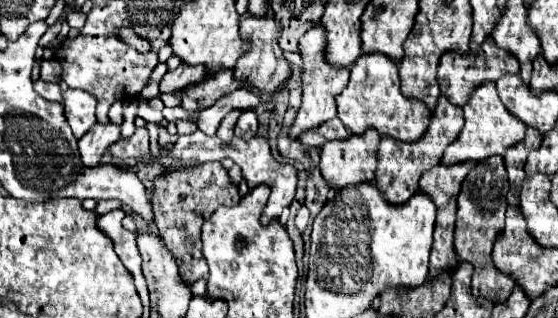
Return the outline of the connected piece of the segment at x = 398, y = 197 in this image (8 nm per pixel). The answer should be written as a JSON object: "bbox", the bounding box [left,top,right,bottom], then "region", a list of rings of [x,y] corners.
{"bbox":[375,95,463,203],"region":[[[441,95],[437,101],[437,109],[433,109],[433,113],[431,113],[431,123],[421,139],[405,143],[405,141],[397,141],[393,137],[381,135],[379,153],[377,153],[379,165],[377,165],[375,181],[377,181],[379,189],[385,193],[385,199],[389,203],[405,203],[417,191],[417,183],[419,183],[421,173],[441,161],[445,147],[457,137],[461,127],[463,127],[461,107],[453,105],[445,95]]]}

